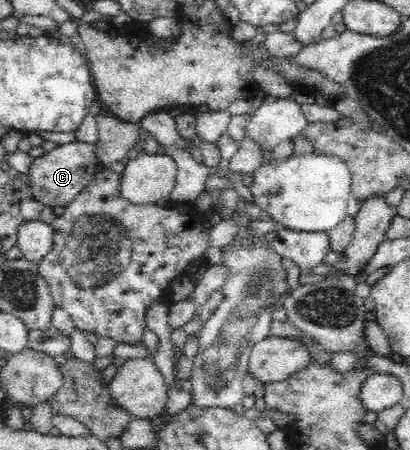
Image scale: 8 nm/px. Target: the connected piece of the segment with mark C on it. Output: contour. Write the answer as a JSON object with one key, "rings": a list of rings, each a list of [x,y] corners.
{"rings":[[[83,141],[60,144],[53,150],[44,152],[39,158],[34,158],[27,173],[33,199],[52,208],[66,208],[97,174],[98,164],[94,145]]]}

